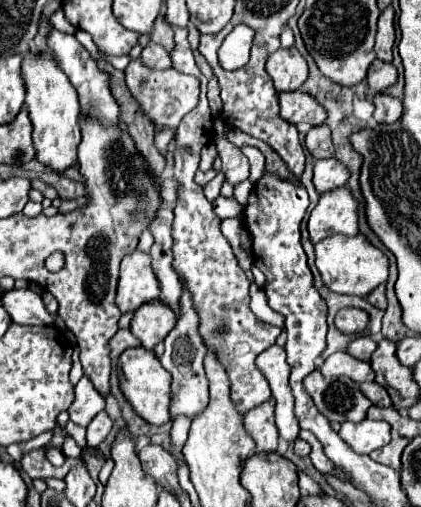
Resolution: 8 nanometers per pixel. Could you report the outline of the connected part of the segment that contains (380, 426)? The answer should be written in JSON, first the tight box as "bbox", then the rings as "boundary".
{"bbox":[339,419,391,455],"boundary":[[[363,419],[359,423],[345,421],[341,423],[339,437],[357,453],[369,455],[375,449],[385,447],[391,441],[391,425],[385,421]]]}

